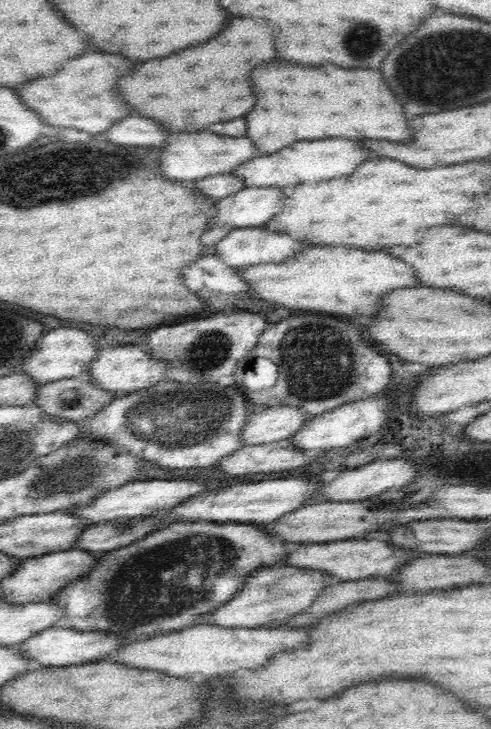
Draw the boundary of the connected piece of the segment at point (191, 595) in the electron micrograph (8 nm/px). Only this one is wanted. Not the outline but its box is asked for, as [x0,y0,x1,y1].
[52,521,292,641]

